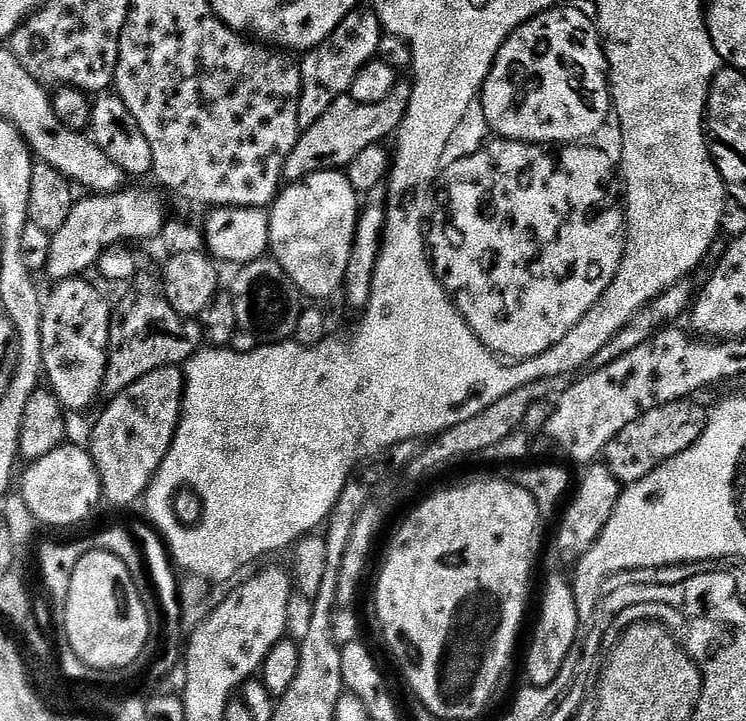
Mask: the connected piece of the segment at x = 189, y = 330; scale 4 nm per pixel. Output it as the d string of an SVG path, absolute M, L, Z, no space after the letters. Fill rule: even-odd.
M159 291L128 292L112 313L104 392L113 397L154 370L183 366L201 351L204 343L204 332L199 323L180 316Z

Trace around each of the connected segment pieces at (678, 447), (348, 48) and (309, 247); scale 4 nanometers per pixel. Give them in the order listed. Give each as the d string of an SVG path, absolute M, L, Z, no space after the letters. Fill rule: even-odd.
M695 399L675 400L643 412L618 438L614 438L604 447L602 460L614 478L627 486L646 478L646 474L662 466L670 458L690 450L707 428L709 409L695 404Z
M361 6L355 8L316 48L309 48L303 53L300 65L300 105L298 106L298 122L301 129L314 126L339 96L349 95L352 83L358 73L372 60L377 59L376 51L382 35L380 19L376 17L371 7Z
M343 171L315 172L305 180L289 183L277 196L268 212L270 222L270 256L286 270L286 274L298 286L298 290L309 301L324 302L339 293L346 278L346 262L350 262L350 250L356 233L356 219L360 216L361 201L350 186Z

